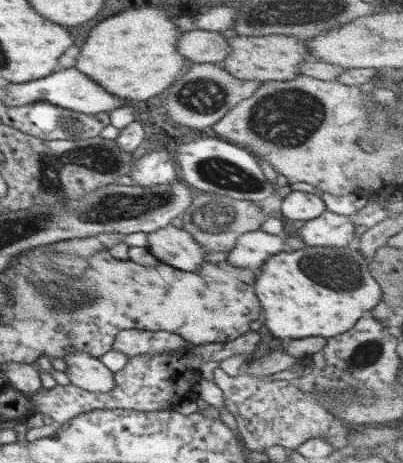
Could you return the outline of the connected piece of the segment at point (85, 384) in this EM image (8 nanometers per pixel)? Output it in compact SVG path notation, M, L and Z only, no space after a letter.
M67 350L61 358L65 361L65 374L71 385L87 392L105 394L113 387L112 372L89 352Z

